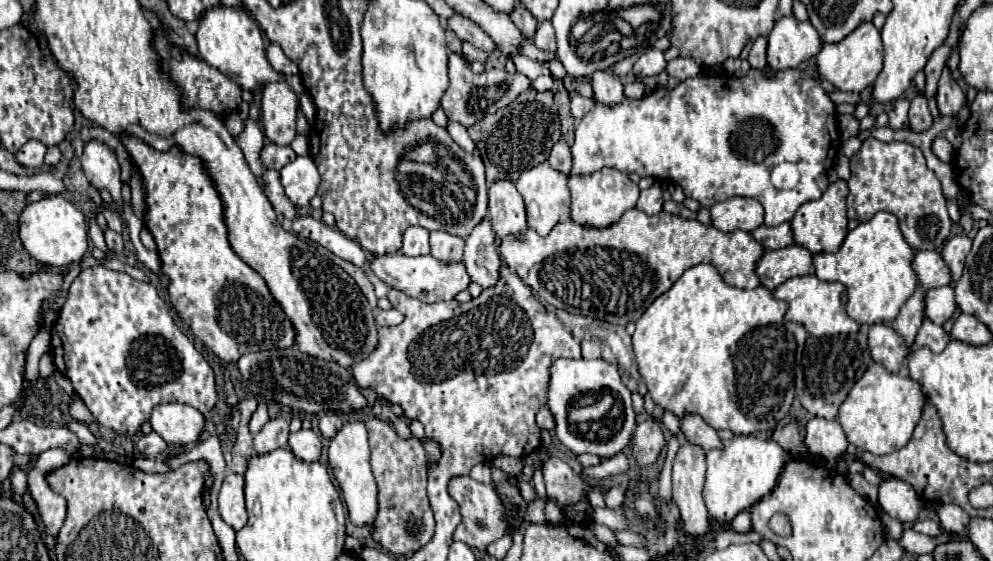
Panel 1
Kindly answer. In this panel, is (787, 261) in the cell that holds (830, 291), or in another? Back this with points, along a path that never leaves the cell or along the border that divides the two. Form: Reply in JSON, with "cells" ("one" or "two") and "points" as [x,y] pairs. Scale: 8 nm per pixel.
{"cells":"two","points":[[773,291],[780,284],[784,284],[786,280],[790,280],[790,278],[807,276],[814,272]]}

